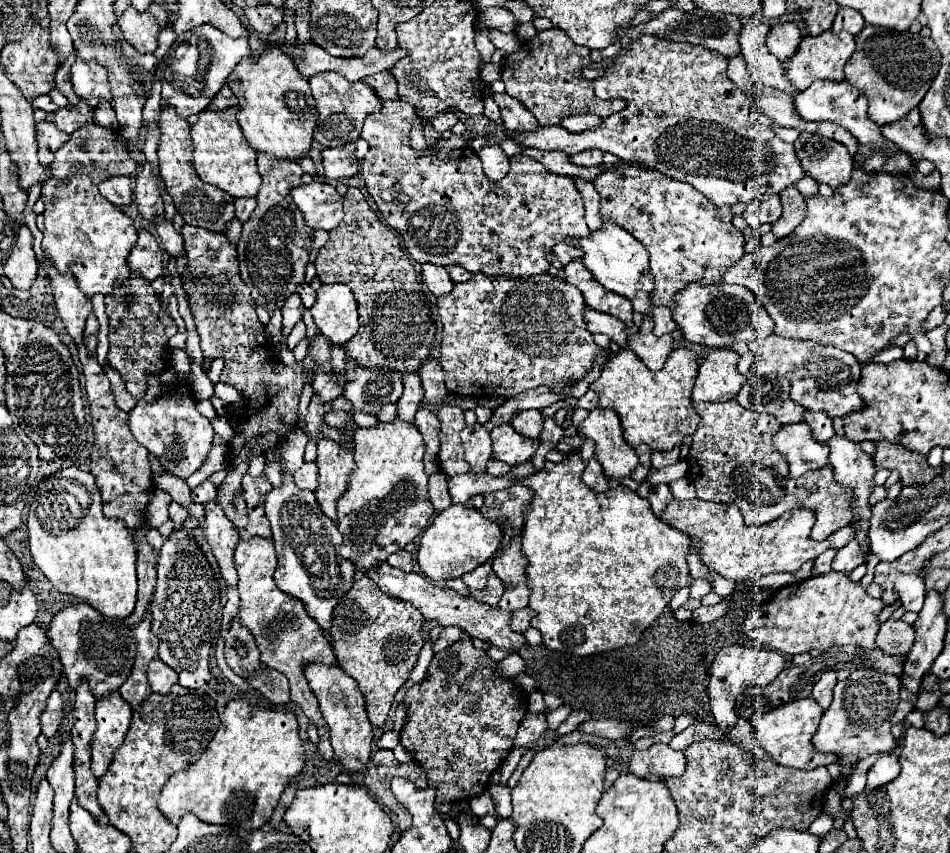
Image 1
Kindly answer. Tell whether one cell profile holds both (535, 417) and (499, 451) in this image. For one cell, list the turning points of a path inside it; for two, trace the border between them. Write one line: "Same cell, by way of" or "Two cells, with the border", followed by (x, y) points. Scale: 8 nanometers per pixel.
Two cells, with the border (510, 423), (515, 428), (515, 431), (517, 431), (517, 433), (520, 433), (521, 435), (524, 435), (528, 438), (540, 438)

